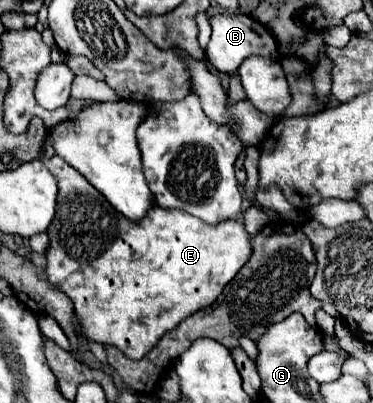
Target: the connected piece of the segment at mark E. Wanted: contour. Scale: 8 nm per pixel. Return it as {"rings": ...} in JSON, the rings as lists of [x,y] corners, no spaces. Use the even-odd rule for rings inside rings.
{"rings":[[[57,155],[47,159],[47,169],[59,181],[57,213],[51,227],[47,227],[47,281],[73,301],[75,317],[87,339],[101,345],[113,345],[131,359],[145,357],[167,331],[179,325],[181,319],[211,305],[251,255],[251,237],[243,223],[235,219],[211,227],[185,211],[151,207],[139,223],[131,223],[131,219],[115,211],[77,169]]]}

